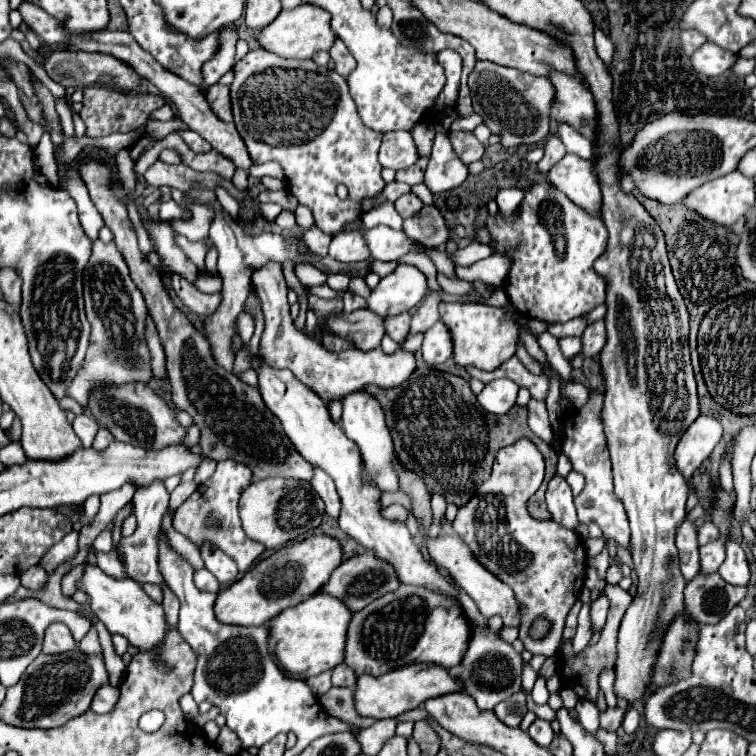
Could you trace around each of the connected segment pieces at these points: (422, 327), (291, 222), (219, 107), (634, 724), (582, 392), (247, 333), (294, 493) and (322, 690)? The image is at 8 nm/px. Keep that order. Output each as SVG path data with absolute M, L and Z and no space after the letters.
M428 294L422 300L422 304L418 306L418 310L414 312L414 316L410 320L410 330L408 330L406 340L412 338L414 334L424 334L434 322L440 320L440 316L438 316L438 304L440 304L440 298L432 296L432 294Z
M282 210L280 216L276 218L276 230L282 230L282 232L288 232L296 226L296 216L294 212L288 212L288 210Z
M214 84L208 88L206 92L206 100L212 108L212 112L224 120L224 122L232 122L232 110L230 110L230 90L228 86L220 86L220 84Z
M630 708L630 710L626 712L626 716L624 716L622 728L624 728L628 734L632 734L632 732L638 728L638 722L640 722L640 712L638 712L636 708Z
M564 382L562 384L562 394L576 406L582 408L588 400L588 390L580 382Z
M242 312L238 316L236 324L238 324L238 334L240 334L242 342L248 342L252 338L252 334L254 334L254 318L250 316L250 312Z
M264 478L252 482L240 498L240 520L246 536L266 548L282 548L288 542L300 540L316 530L324 518L322 498L304 480Z
M330 670L328 672L322 672L314 678L308 678L308 684L312 686L312 690L316 692L316 696L322 696L326 694L330 688L332 688L332 680L330 680Z

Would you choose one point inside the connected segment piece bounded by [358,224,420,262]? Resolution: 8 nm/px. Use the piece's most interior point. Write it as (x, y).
(385, 244)

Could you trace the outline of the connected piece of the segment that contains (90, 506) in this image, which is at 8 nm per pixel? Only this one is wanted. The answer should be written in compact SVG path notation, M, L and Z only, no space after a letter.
M90 496L84 502L84 506L82 506L82 510L84 510L84 524L90 524L90 520L98 514L98 504L100 504L98 496Z

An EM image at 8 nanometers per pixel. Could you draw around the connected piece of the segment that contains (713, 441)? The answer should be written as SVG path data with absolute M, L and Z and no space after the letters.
M700 414L682 434L674 458L676 458L676 468L684 474L688 484L694 470L710 456L710 452L720 442L720 438L722 438L720 422L714 416L706 414Z

